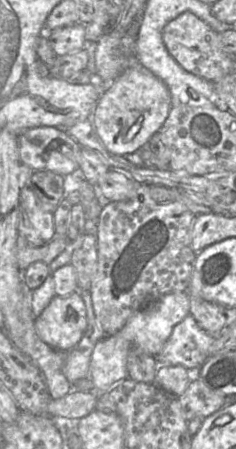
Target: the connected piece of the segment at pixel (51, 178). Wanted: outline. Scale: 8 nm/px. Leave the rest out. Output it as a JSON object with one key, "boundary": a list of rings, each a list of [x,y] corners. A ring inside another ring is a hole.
{"boundary":[[[34,170],[29,176],[28,186],[52,214],[64,198],[64,177],[61,174]]]}

